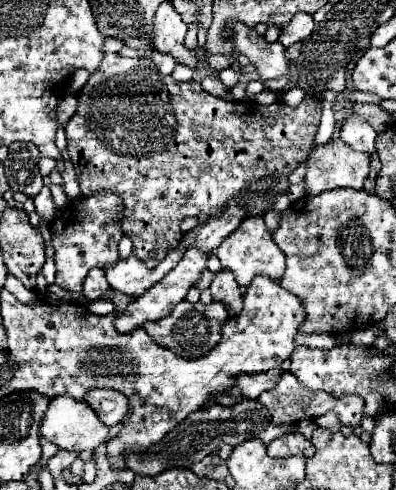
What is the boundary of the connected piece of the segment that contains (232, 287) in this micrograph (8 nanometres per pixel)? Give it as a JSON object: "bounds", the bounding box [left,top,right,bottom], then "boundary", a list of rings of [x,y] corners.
{"bounds":[209,268,243,316],"boundary":[[[223,268],[221,272],[215,272],[209,290],[213,294],[213,300],[221,300],[221,302],[225,302],[225,304],[231,306],[229,308],[231,316],[235,316],[241,310],[243,298],[239,294],[239,284],[237,284],[237,280],[235,280],[235,276],[233,276],[231,270]]]}

